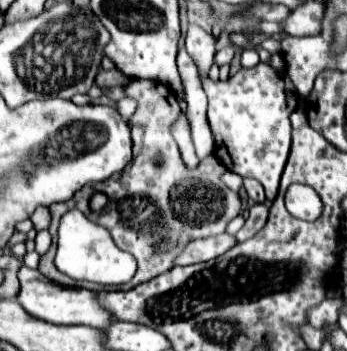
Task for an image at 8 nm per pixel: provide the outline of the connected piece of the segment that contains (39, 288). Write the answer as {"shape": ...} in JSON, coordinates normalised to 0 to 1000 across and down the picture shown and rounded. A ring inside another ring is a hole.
{"shape":[[[75,755],[58,761],[52,795],[58,795],[52,858],[98,903],[115,903],[115,909],[127,909],[138,920],[161,920],[161,926],[254,926],[254,932],[277,932],[277,937],[311,937],[334,915],[334,903],[288,869],[282,829],[231,823],[231,818],[184,818],[184,812],[127,789],[110,766],[86,766]]]}

